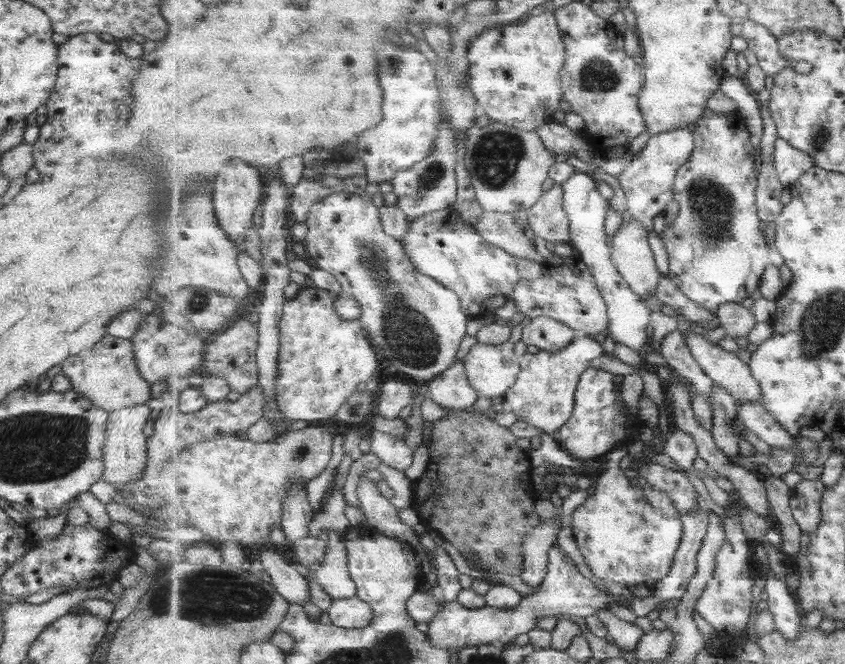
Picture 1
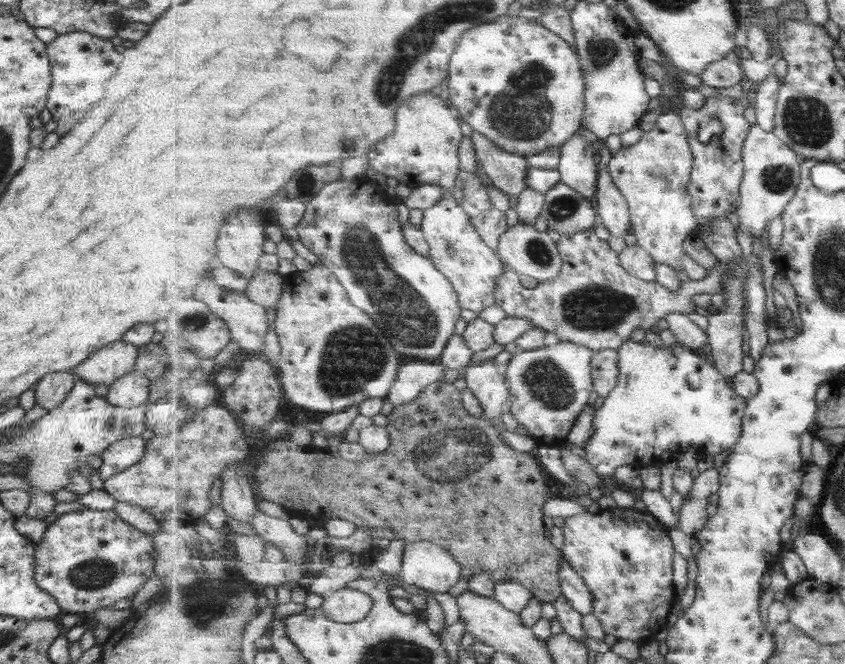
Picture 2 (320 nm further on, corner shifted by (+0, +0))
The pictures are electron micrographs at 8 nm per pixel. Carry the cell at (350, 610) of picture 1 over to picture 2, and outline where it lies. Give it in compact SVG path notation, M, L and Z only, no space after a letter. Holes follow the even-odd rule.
M343 587L324 598L322 611L331 621L356 623L368 617L373 603L366 592Z

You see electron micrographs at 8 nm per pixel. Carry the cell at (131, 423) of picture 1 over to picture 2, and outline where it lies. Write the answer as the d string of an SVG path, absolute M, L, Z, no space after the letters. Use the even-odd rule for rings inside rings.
M136 371L116 378L108 387L109 390L103 402L113 407L141 406L148 400L149 381Z

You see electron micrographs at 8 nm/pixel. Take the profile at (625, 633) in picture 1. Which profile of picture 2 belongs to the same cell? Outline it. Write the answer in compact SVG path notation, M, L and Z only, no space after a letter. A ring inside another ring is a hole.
M563 556L560 568L560 581L563 595L581 615L593 614L595 610L592 590L587 586L585 579L570 565Z

